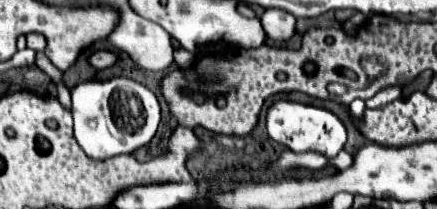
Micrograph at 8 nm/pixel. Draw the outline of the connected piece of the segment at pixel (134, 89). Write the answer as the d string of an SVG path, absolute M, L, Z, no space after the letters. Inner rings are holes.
M131 78L111 80L85 80L71 88L75 138L89 158L111 158L149 144L159 126L159 100L143 84ZM87 120L95 120L95 126L87 126Z

